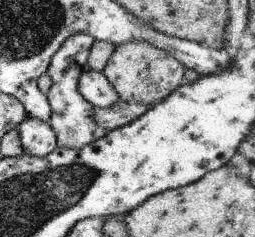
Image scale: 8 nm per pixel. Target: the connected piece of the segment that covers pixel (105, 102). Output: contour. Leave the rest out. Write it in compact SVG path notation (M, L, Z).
M87 68L80 74L76 90L88 104L96 108L110 108L116 100L119 100L106 77Z

